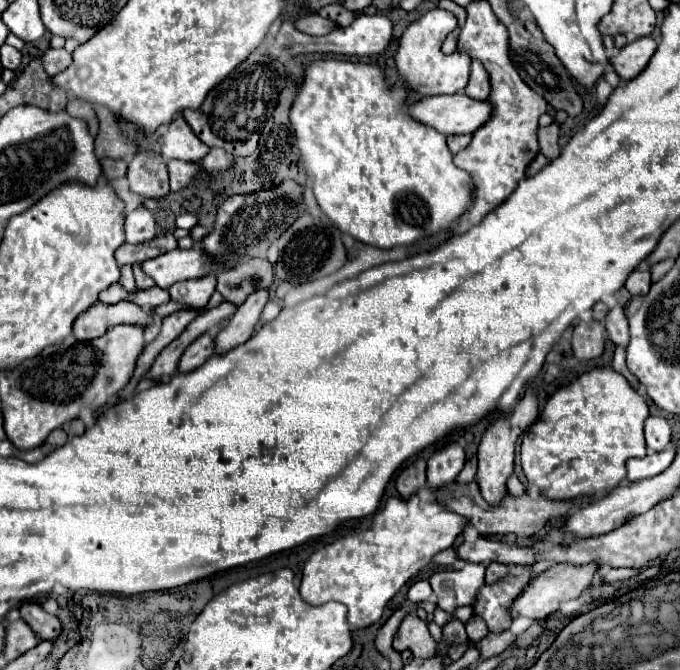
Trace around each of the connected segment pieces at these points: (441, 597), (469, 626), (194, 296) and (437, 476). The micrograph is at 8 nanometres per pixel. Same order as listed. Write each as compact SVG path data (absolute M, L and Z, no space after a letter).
M466 563L456 571L434 573L430 577L430 585L438 597L438 607L452 613L460 605L472 605L484 585L484 571L486 567L480 563Z
M477 615L472 616L465 625L465 629L468 639L472 642L479 642L489 633L484 620Z
M206 275L194 281L180 281L174 283L168 291L174 301L186 303L192 309L202 309L208 305L208 299L216 291L216 275Z
M450 441L444 447L436 449L428 459L428 487L436 489L452 483L462 471L464 459L464 449L456 441Z

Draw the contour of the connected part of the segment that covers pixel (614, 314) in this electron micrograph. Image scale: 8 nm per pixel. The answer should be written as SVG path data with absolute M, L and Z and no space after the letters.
M614 305L614 307L606 313L604 325L606 325L606 331L608 331L610 339L612 339L616 345L622 345L622 347L628 345L628 339L630 339L628 321L626 321L624 309L622 309L620 305Z

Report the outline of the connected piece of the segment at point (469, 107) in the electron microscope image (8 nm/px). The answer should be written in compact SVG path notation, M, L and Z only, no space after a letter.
M464 93L424 97L410 105L408 111L414 119L444 135L474 133L492 117L492 105L488 101L476 101Z

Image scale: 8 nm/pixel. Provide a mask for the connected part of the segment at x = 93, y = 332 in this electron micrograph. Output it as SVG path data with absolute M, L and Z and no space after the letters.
M122 301L116 305L96 303L76 319L74 335L78 341L92 341L116 325L150 327L154 325L154 319L150 313L142 311L136 303L130 301Z

